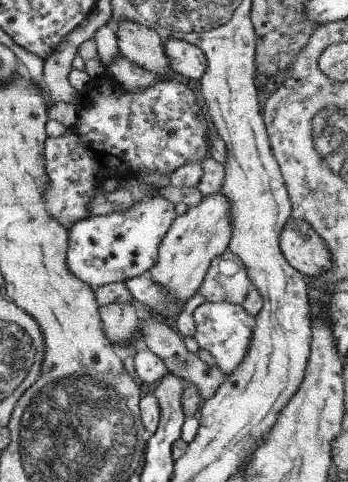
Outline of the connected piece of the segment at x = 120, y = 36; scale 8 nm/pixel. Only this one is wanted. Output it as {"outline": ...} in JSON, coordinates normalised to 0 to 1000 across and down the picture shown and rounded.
{"outline":[[[351,41],[333,64],[342,112],[374,131],[451,156],[474,156],[489,137],[468,104],[468,87],[440,60]]]}

